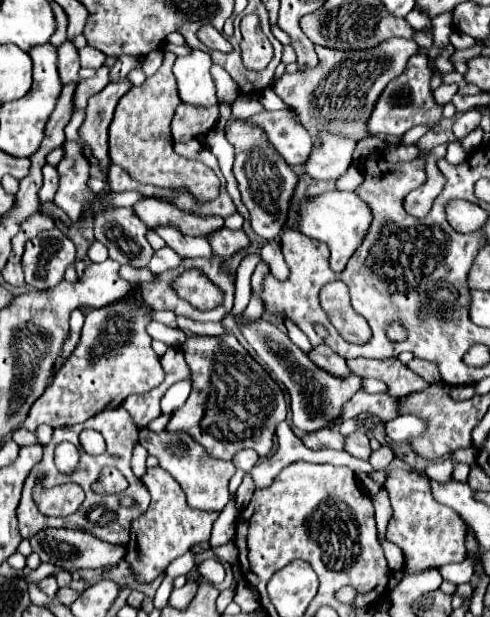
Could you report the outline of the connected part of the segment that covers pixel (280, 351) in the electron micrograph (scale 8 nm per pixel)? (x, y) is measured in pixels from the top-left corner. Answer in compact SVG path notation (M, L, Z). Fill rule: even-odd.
M257 319L251 323L243 323L241 327L243 337L247 343L255 349L259 361L281 381L289 395L291 395L291 411L293 411L293 423L301 431L317 431L331 427L343 411L343 405L363 389L363 377L351 373L349 377L335 377L327 373L325 369L317 367L305 351L301 351L287 335L285 329L277 329L271 319Z

